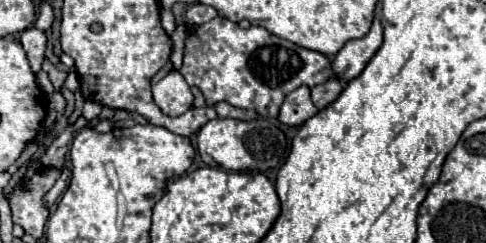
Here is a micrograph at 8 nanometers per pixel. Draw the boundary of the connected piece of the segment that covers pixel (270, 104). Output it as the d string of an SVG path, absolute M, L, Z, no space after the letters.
M215 17L189 31L179 71L191 87L201 89L209 107L227 101L235 107L255 109L267 119L279 115L281 101L293 89L301 85L315 87L333 77L331 61L323 53L283 41L263 27L241 29L237 23L223 17Z

